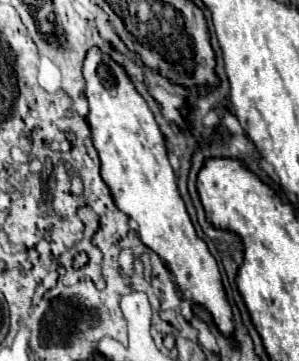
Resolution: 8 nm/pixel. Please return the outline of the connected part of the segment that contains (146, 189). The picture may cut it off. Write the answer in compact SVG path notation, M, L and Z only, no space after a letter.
M92 48L84 60L84 80L86 100L90 106L88 126L92 130L92 142L100 154L100 172L116 206L138 224L140 240L166 262L182 298L204 308L212 316L218 332L224 338L232 338L236 326L218 264L206 242L194 230L168 162L164 136L148 104L134 90L124 70L96 48Z

